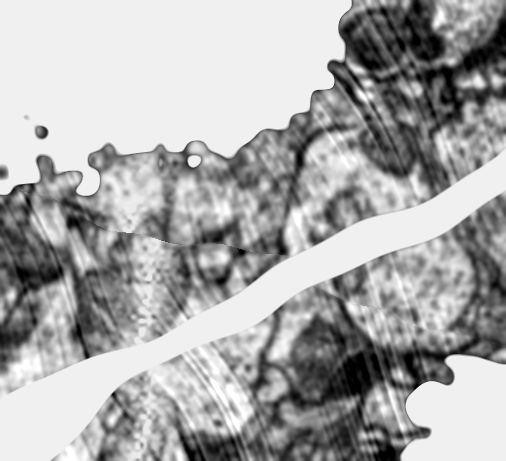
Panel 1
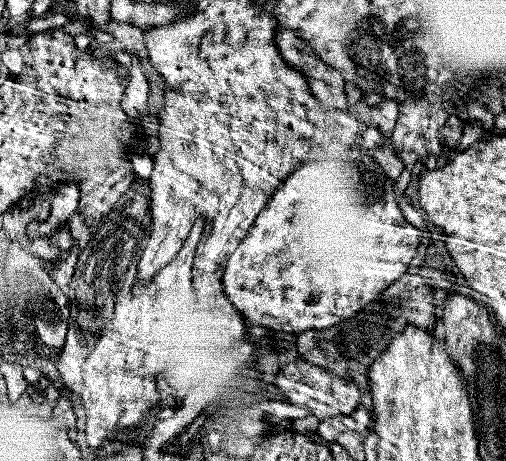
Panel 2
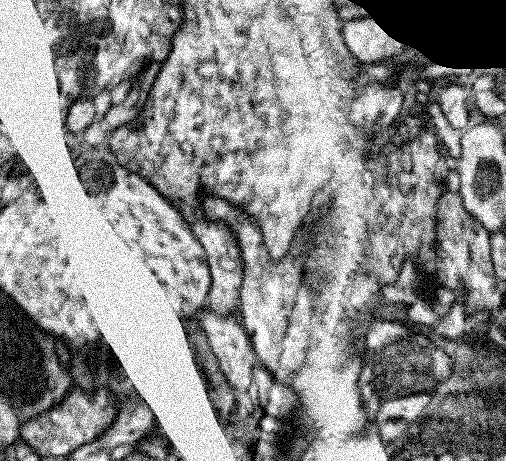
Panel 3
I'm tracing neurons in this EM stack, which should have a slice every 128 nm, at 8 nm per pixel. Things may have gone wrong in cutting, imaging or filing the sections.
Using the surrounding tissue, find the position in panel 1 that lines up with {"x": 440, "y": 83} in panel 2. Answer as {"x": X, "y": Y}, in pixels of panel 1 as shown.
{"x": 467, "y": 54}

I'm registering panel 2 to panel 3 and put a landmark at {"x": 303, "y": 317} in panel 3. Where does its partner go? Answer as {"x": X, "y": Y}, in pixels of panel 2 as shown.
{"x": 124, "y": 303}

